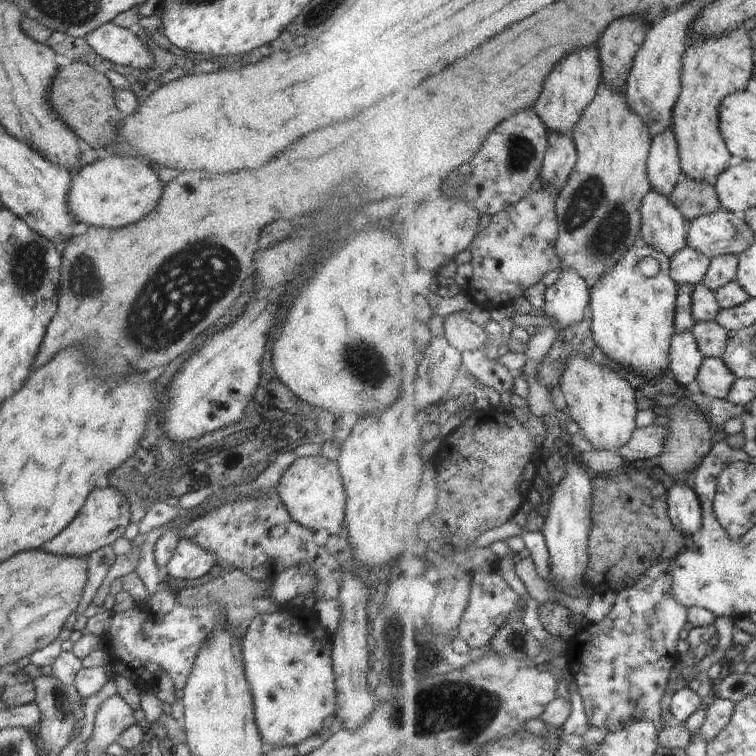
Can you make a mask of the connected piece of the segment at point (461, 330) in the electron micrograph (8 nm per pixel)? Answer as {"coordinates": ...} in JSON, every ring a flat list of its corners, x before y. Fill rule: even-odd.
{"coordinates":[[462,311,453,313,438,323,448,341,462,353,477,352,488,344,485,328,474,324]]}

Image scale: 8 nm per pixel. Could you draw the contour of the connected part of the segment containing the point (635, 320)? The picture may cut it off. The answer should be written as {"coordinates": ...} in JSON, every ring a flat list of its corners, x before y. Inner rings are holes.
{"coordinates":[[643,242,643,244,630,248,628,254,624,256,624,260,620,260,604,278,598,280,598,284,591,291,590,315,593,318,596,343,600,344,601,350,612,360,616,360,624,366,630,366,646,378,666,376,668,368,671,369,670,352,672,352,674,334,677,332,677,307,680,292,680,285,674,280,671,268,672,260,670,256,666,256,666,252,654,248,648,242],[648,257,658,260,661,265,660,272,654,278,646,277,639,267,640,260]]}

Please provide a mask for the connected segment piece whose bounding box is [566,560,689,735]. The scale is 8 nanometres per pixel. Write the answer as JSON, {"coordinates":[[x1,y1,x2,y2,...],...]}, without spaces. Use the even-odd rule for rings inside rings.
{"coordinates":[[672,561,654,564,654,568,650,568,636,585,618,594,611,613,602,622,588,624,578,630,572,639,566,656,568,670,581,689,589,722,594,727,605,728,609,735,620,728,626,728,634,720,654,720,658,728,664,728,662,700,672,676,672,668,681,657,680,634,689,622,689,608,672,594]]}

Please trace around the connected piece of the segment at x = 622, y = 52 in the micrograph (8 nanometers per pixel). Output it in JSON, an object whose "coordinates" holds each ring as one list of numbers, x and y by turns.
{"coordinates":[[638,16,623,17,610,24,597,44,605,69,603,83,616,93,626,91,636,58,647,40,648,25]]}

